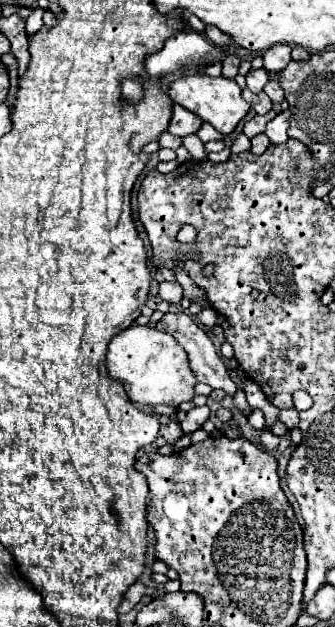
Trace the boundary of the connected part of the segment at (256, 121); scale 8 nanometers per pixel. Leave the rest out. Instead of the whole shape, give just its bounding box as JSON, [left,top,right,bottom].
[243,110,275,138]

